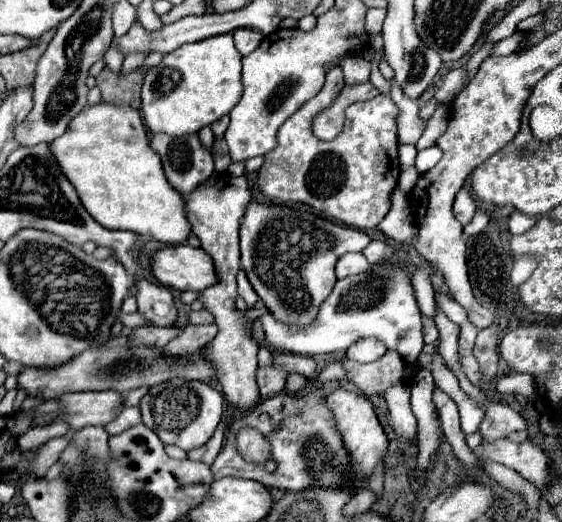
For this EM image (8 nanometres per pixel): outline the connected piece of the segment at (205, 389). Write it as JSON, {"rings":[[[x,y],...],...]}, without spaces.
{"rings":[[[175,377],[149,389],[149,393],[141,399],[141,415],[143,423],[153,429],[165,445],[177,445],[183,451],[191,451],[211,439],[223,415],[223,397],[209,383]]]}

